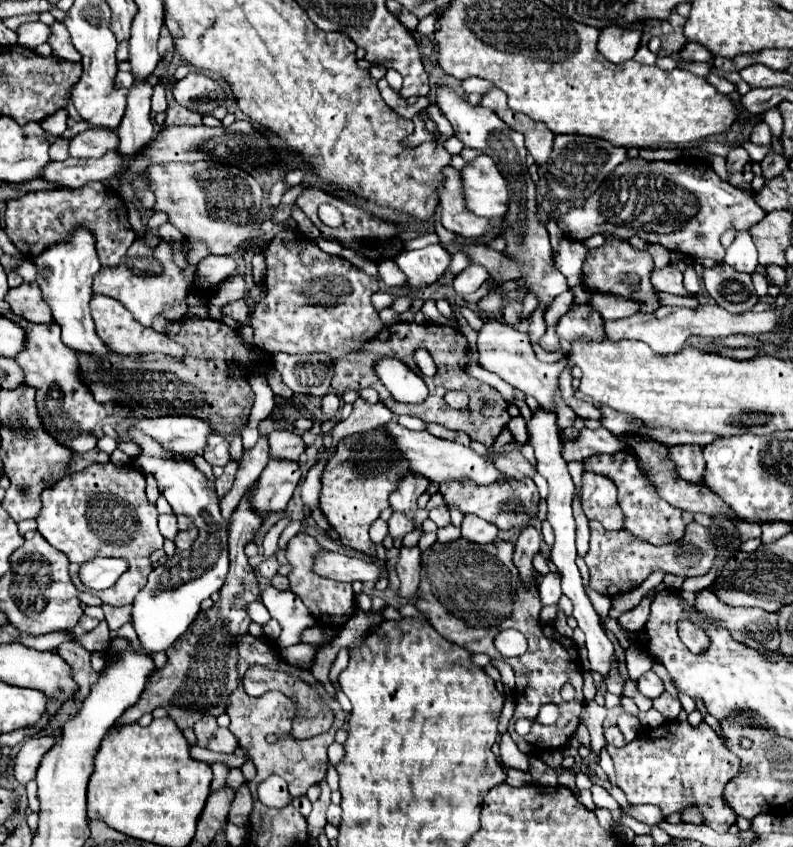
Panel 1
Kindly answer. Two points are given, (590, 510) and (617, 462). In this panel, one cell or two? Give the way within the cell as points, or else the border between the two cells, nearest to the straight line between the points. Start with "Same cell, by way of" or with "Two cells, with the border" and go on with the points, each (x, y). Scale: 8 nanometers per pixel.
Two cells, with the border (585, 472), (602, 474), (614, 482), (614, 485), (617, 487), (618, 503), (626, 517), (625, 528)

